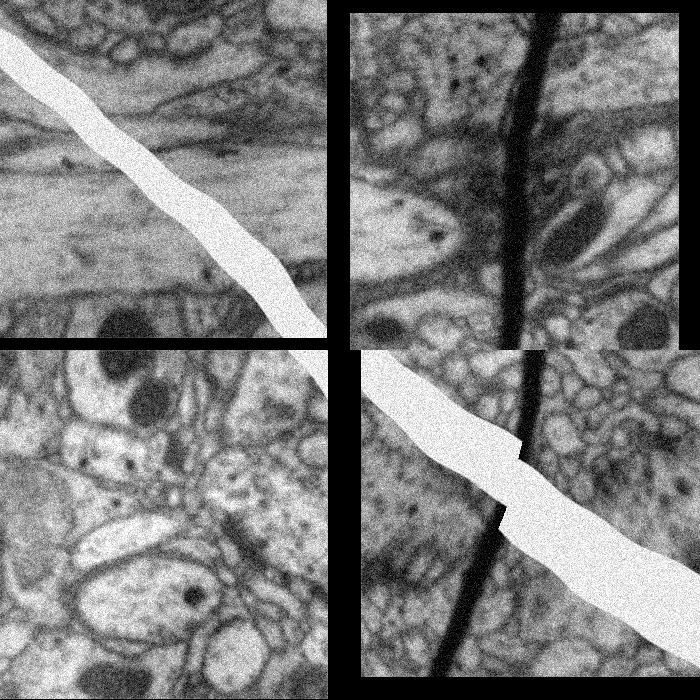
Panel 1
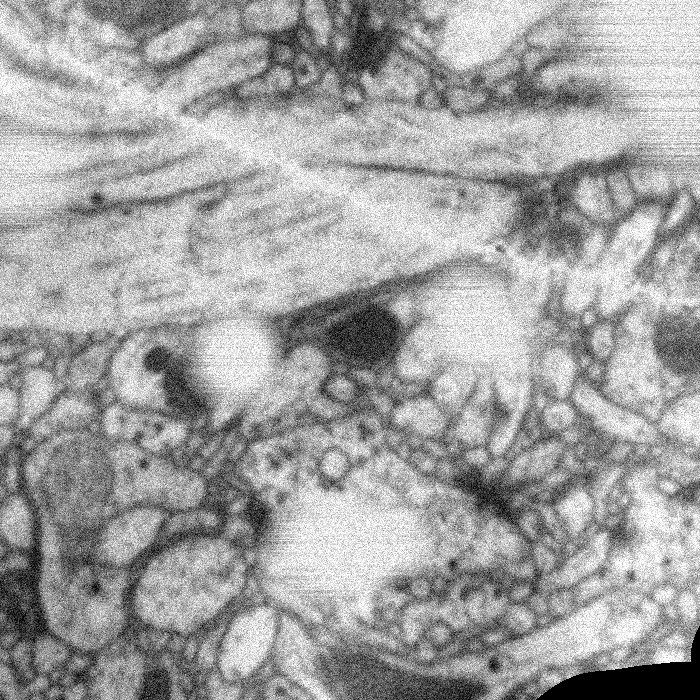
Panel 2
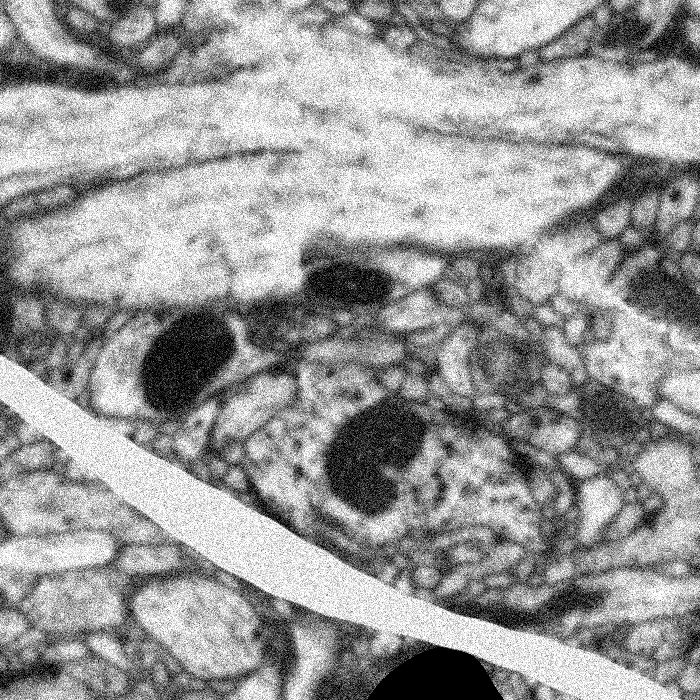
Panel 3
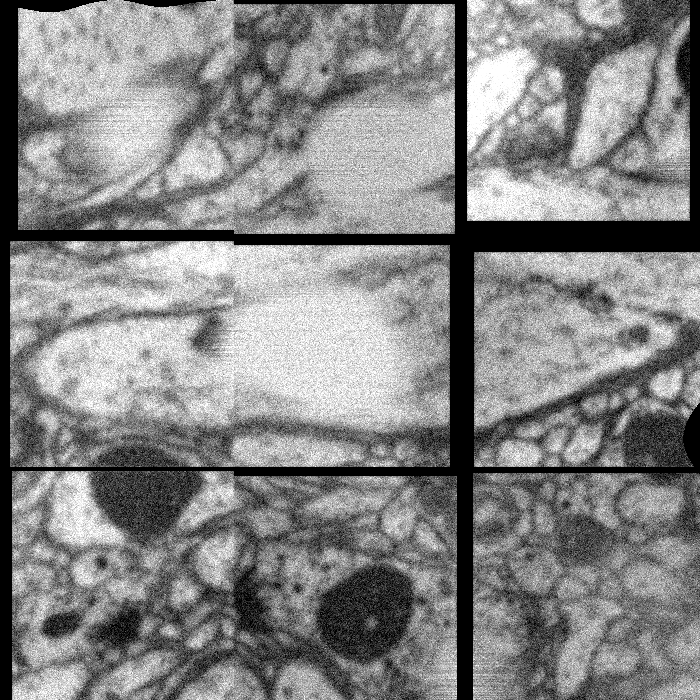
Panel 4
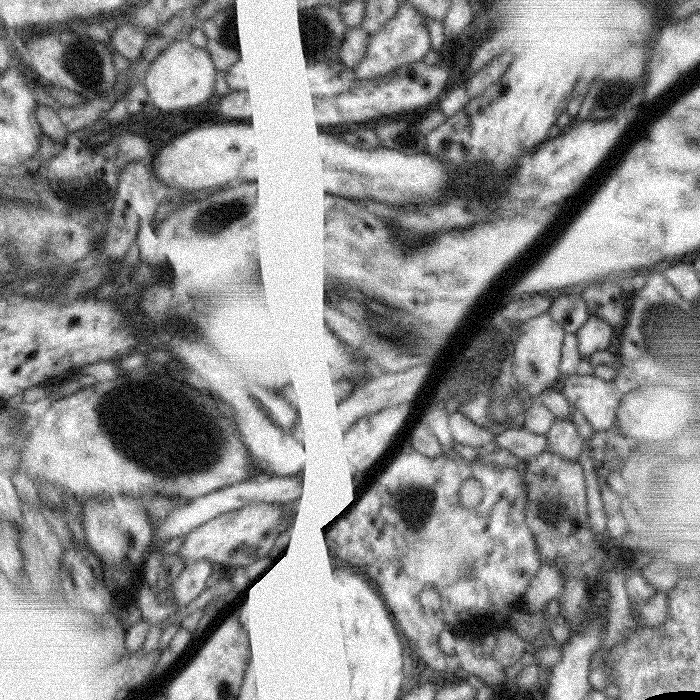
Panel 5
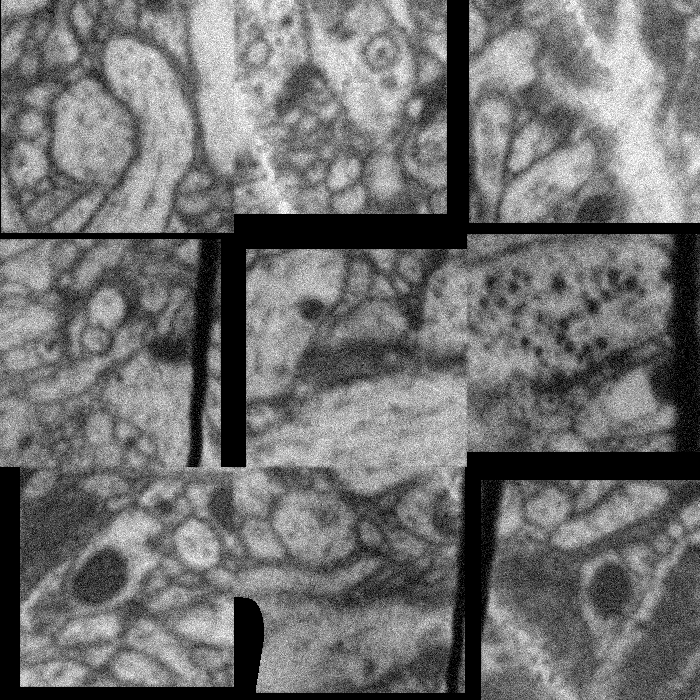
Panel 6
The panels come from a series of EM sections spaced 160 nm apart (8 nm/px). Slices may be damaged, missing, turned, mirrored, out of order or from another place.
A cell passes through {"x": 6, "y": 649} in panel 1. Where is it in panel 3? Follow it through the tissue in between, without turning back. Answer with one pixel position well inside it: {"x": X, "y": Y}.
{"x": 5, "y": 629}

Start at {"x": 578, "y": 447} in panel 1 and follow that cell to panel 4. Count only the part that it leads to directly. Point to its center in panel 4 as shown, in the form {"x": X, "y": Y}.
{"x": 587, "y": 618}

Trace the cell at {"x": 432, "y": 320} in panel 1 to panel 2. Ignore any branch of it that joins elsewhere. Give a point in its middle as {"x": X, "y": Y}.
{"x": 422, "y": 356}

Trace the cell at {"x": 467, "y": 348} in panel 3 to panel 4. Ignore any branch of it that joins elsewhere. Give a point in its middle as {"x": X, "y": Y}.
{"x": 426, "y": 536}

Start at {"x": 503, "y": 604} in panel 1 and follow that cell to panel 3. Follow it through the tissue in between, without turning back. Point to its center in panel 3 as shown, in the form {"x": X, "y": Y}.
{"x": 632, "y": 516}

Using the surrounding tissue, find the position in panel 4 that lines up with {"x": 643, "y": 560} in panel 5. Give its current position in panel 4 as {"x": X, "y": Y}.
{"x": 621, "y": 619}

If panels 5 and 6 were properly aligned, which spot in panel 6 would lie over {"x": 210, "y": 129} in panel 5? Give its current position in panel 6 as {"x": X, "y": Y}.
{"x": 515, "y": 564}

